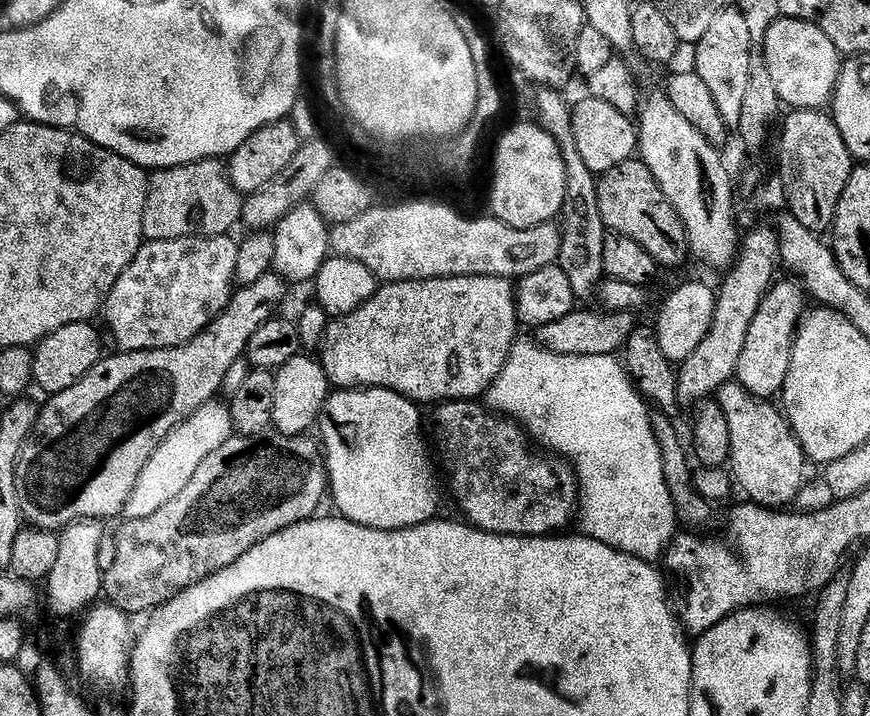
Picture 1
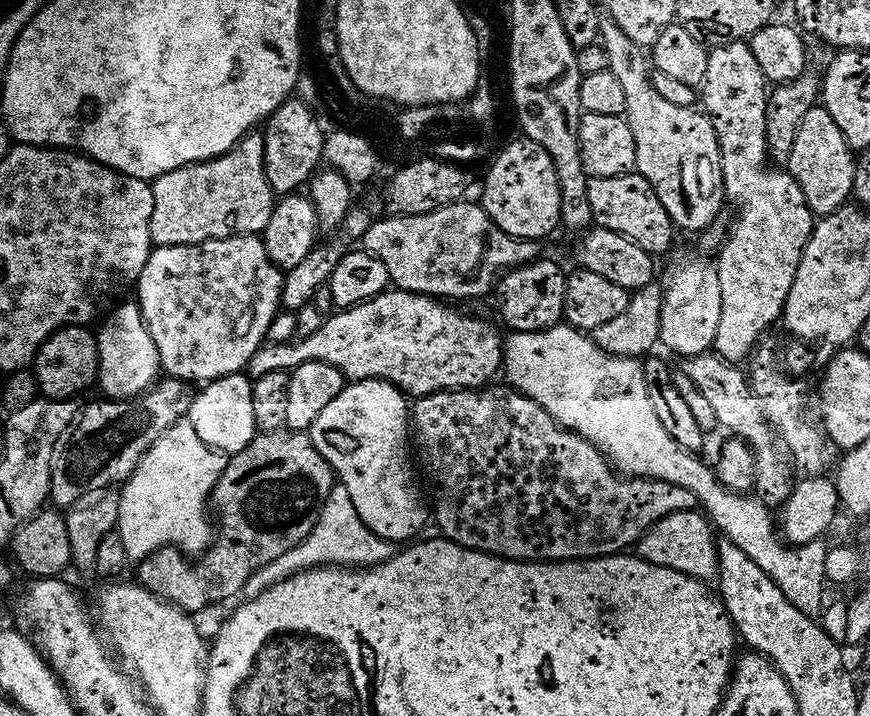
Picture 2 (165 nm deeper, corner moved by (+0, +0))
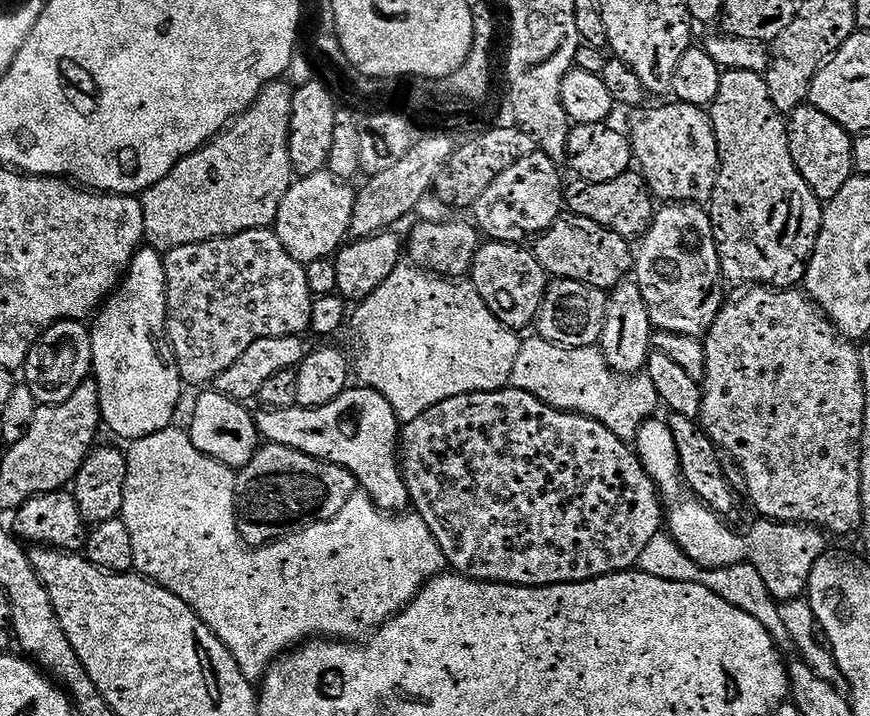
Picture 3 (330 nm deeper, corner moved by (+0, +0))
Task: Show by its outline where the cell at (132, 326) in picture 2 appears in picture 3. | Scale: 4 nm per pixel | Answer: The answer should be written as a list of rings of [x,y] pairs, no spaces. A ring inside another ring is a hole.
[[[151,246],[141,247],[95,320],[96,325],[93,323],[90,328],[92,372],[100,395],[103,427],[127,442],[169,427],[175,421],[172,419],[176,416],[182,381],[166,335],[168,289],[164,287],[164,256]]]

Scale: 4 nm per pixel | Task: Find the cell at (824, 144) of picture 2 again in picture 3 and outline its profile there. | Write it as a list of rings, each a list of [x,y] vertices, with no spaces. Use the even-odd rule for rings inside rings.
[[[811,106],[795,108],[787,117],[788,145],[790,158],[802,174],[806,186],[821,202],[827,202],[846,186],[846,182],[854,175],[852,163],[853,137],[838,122],[831,120],[822,110]]]

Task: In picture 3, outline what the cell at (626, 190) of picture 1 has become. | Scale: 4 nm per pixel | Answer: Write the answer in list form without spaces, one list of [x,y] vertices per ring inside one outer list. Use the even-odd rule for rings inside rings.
[[[626,171],[618,178],[601,184],[589,184],[579,178],[573,181],[566,188],[566,208],[571,215],[590,218],[625,238],[639,238],[647,232],[654,215],[654,197],[639,171]]]

